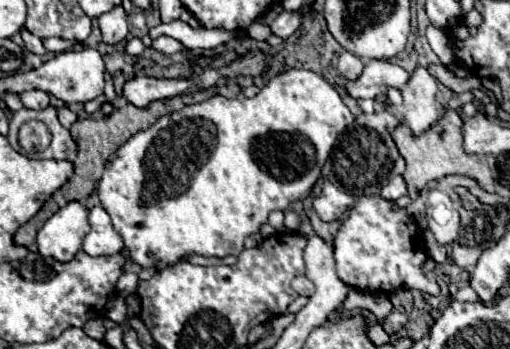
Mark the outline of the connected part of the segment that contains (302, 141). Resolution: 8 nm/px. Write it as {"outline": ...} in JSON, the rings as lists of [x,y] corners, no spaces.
{"outline":[[[286,70],[274,78],[270,78],[264,88],[254,96],[254,98],[224,98],[224,96],[212,96],[210,100],[204,100],[200,104],[190,104],[184,106],[178,112],[172,112],[168,116],[162,116],[156,124],[152,124],[148,130],[134,134],[124,146],[120,146],[106,162],[106,170],[102,174],[102,178],[98,180],[98,198],[102,208],[110,214],[114,228],[122,234],[124,238],[124,250],[128,252],[128,258],[142,266],[142,268],[154,268],[164,270],[166,266],[178,264],[182,262],[184,256],[190,254],[198,254],[198,256],[214,256],[214,258],[226,258],[230,254],[240,254],[244,250],[244,240],[250,234],[260,232],[260,226],[268,222],[268,214],[274,210],[286,210],[290,208],[292,202],[296,200],[304,200],[310,196],[312,186],[316,184],[316,180],[320,178],[320,170],[324,166],[324,162],[330,156],[330,150],[338,138],[338,134],[348,126],[348,122],[352,122],[354,116],[352,112],[346,108],[346,104],[342,102],[340,94],[318,74],[308,72],[308,70]]]}

